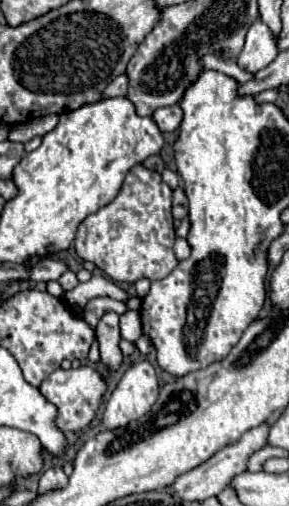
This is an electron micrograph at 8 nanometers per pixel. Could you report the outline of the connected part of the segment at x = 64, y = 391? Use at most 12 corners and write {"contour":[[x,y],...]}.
{"contour":[[93,367],[57,369],[39,387],[55,425],[81,431],[107,389]]}

